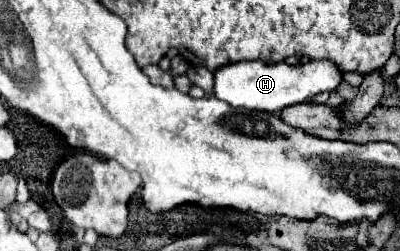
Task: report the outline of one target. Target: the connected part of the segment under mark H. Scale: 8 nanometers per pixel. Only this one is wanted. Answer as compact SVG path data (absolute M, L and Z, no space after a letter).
M243 60L235 64L227 64L215 72L215 96L227 102L233 108L247 108L247 110L267 110L275 112L299 102L307 102L315 94L335 90L343 80L341 70L323 60L309 60L307 64L287 64L287 62L263 62L263 60Z

